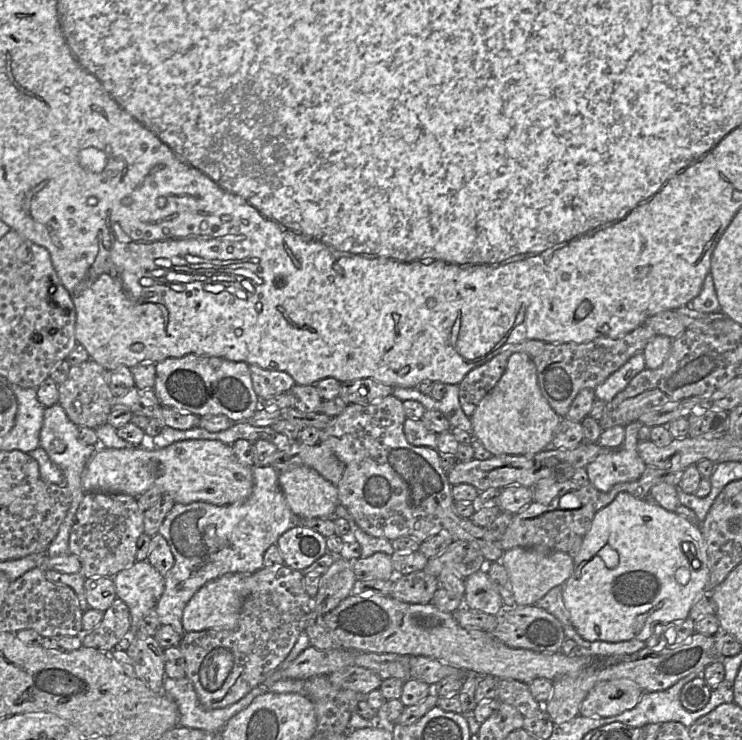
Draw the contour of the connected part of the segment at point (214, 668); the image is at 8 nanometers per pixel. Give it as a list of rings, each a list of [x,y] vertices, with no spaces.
[[[286,565],[263,567],[246,575],[246,597],[241,615],[233,630],[208,629],[186,632],[178,647],[186,662],[186,677],[192,682],[198,699],[205,709],[226,708],[237,703],[252,689],[264,683],[286,659],[299,635],[305,631],[308,614],[316,609],[315,598],[306,592],[302,571]]]

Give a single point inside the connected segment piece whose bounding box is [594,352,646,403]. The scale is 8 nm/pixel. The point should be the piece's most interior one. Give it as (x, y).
(616, 382)

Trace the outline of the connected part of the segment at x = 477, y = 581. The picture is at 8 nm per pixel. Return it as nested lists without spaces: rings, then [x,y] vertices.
[[[485,569],[465,578],[463,607],[497,615],[503,609],[503,605],[503,599]]]

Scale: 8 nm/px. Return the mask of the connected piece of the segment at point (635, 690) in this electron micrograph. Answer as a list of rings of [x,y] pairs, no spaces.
[[[628,678],[597,683],[580,705],[584,717],[606,718],[634,708],[644,691]]]

